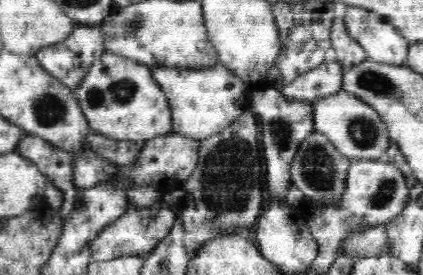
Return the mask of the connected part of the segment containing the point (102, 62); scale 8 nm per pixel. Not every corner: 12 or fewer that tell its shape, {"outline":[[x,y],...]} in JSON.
{"outline":[[105,52],[74,92],[97,134],[172,132],[151,68]]}

